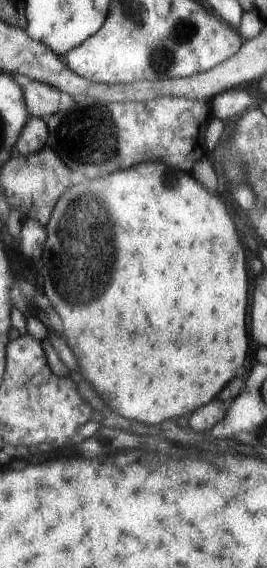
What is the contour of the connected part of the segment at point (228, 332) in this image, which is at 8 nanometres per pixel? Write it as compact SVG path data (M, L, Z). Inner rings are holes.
M143 162L139 166L131 166L127 170L117 170L115 174L83 180L73 186L59 202L53 212L53 218L47 226L49 240L45 242L43 252L43 276L45 276L45 294L49 296L51 306L63 320L63 328L67 332L69 344L79 356L85 378L97 388L99 394L125 418L133 418L145 424L161 424L169 418L187 416L203 404L209 404L221 390L237 376L241 366L249 356L249 330L247 330L247 312L251 304L251 282L249 282L249 250L241 242L235 220L227 208L227 204L209 190L203 182L199 182L193 174L185 170L177 170L167 162Z

